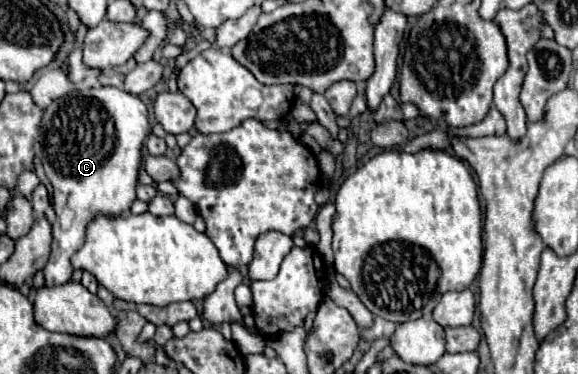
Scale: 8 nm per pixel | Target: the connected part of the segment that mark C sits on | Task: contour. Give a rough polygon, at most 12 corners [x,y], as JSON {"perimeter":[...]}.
{"perimeter":[[76,87],[42,117],[56,223],[46,287],[98,213],[136,199],[148,109]]}

